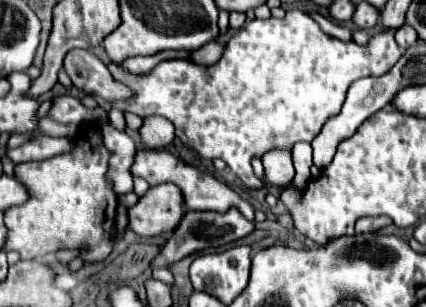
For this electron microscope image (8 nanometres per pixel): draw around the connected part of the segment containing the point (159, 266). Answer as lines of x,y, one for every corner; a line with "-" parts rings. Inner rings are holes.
159,260
153,267
152,267
152,276
153,278
165,282
169,285
172,285
174,282
174,277
171,272
166,268
165,263
163,260

